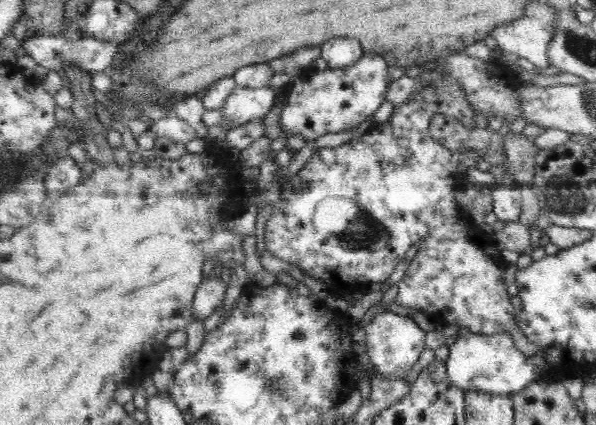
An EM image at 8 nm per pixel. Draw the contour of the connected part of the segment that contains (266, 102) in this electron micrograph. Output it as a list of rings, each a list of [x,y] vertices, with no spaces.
[[[271,86],[250,88],[236,87],[224,101],[220,109],[225,120],[233,123],[246,123],[254,119],[264,119],[276,103],[276,90]]]

